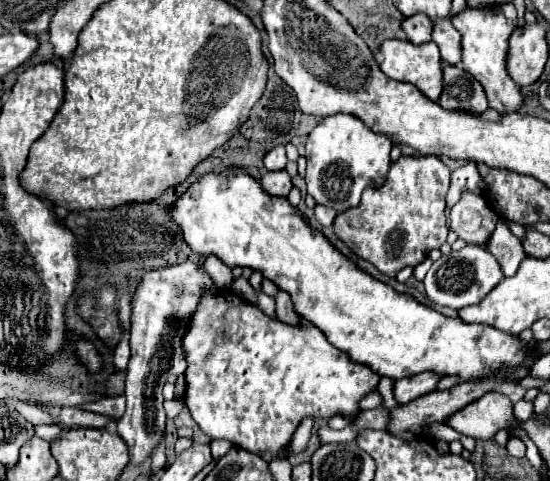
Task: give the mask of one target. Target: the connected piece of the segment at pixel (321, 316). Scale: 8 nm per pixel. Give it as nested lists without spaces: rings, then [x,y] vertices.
[[[234,170],[234,172],[226,172],[226,174],[210,174],[210,176],[204,176],[202,180],[198,180],[196,184],[192,184],[192,186],[186,190],[186,194],[180,196],[180,198],[176,200],[176,204],[174,204],[168,212],[170,212],[172,220],[182,228],[188,246],[190,246],[196,254],[202,254],[202,256],[214,254],[214,256],[218,256],[218,258],[220,258],[226,266],[230,266],[230,268],[234,268],[234,266],[248,266],[248,268],[252,268],[252,270],[262,272],[264,278],[272,280],[280,290],[284,290],[284,292],[290,294],[292,304],[294,304],[294,310],[296,310],[296,314],[298,314],[300,318],[306,318],[310,324],[318,326],[318,328],[322,330],[322,334],[326,334],[326,340],[328,340],[332,346],[336,346],[338,350],[346,352],[346,354],[352,358],[352,362],[362,362],[364,366],[370,366],[370,370],[374,370],[378,376],[388,376],[388,378],[392,378],[392,380],[400,380],[400,378],[414,376],[414,374],[420,374],[420,372],[434,372],[434,374],[438,374],[438,376],[442,376],[442,378],[444,378],[444,376],[458,376],[460,382],[492,378],[492,376],[496,376],[496,374],[502,374],[502,376],[504,376],[504,382],[520,382],[522,378],[530,376],[530,366],[532,366],[532,362],[528,360],[528,354],[530,354],[532,346],[530,346],[528,342],[524,342],[524,340],[518,338],[518,336],[510,336],[510,334],[506,334],[506,332],[502,332],[502,330],[498,330],[498,328],[492,328],[492,326],[488,326],[488,324],[466,324],[466,322],[462,322],[460,318],[446,318],[446,316],[442,316],[440,312],[436,312],[436,310],[432,310],[432,308],[428,308],[428,306],[416,302],[410,294],[398,294],[398,292],[394,292],[394,288],[390,288],[388,284],[382,284],[382,282],[374,280],[370,274],[362,272],[350,258],[342,256],[342,254],[324,238],[324,234],[312,230],[312,228],[308,226],[308,222],[304,220],[304,216],[298,212],[298,208],[292,208],[290,202],[288,202],[286,198],[272,198],[270,194],[266,194],[266,192],[262,190],[260,182],[254,180],[252,176],[248,176],[244,170]]]

